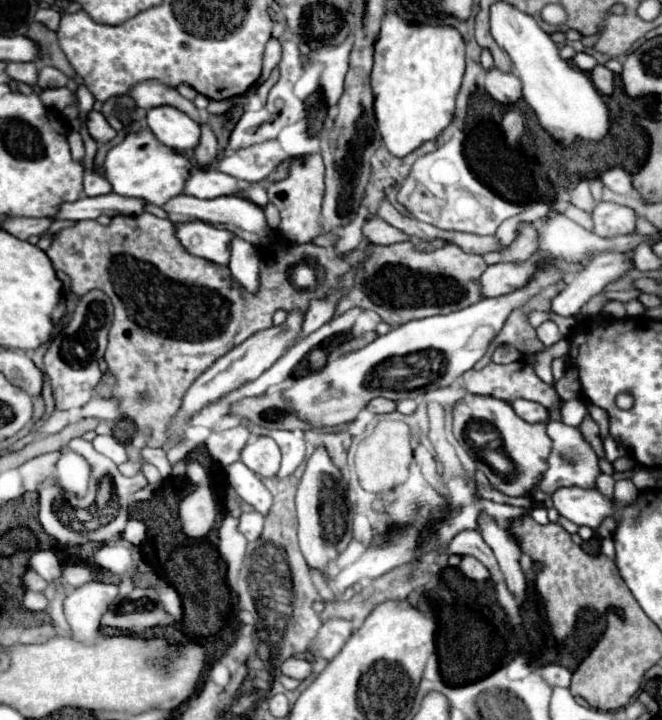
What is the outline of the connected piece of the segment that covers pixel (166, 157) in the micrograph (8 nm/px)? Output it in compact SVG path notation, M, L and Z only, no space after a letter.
M143 129L139 133L127 135L125 141L107 153L105 169L107 181L113 185L115 193L125 197L141 197L147 203L163 205L171 197L183 193L183 185L191 173L191 163L183 153L165 147L149 129Z

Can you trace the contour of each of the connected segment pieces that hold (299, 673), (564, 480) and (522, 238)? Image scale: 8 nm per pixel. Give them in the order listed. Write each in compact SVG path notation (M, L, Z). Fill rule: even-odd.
M295 657L287 659L287 661L281 665L281 673L289 675L289 677L293 677L293 679L297 679L297 677L309 677L311 671L313 671L313 665L311 665L309 661L305 661L305 659L295 659Z
M561 419L549 421L547 423L547 435L553 441L551 453L547 457L547 469L545 473L541 473L539 483L535 485L535 489L543 491L543 493L555 493L561 487L581 487L581 489L597 489L595 481L601 475L599 469L599 457L595 455L593 447L585 441L585 437L581 437L581 429L579 427L571 427L565 425Z
M521 225L517 239L503 253L505 261L525 261L537 251L537 231L531 225Z

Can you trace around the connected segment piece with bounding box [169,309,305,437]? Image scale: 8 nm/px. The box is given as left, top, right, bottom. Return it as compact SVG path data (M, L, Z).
M297 309L295 311L289 311L283 325L273 325L269 329L257 331L253 337L249 337L247 341L243 341L241 345L237 345L229 353L225 353L223 357L219 357L201 377L197 377L197 381L185 393L183 403L181 403L181 409L175 415L175 419L171 421L171 425L169 425L169 433L173 437L177 437L185 429L185 425L187 425L187 421L189 421L189 417L193 413L197 413L199 409L203 409L207 403L211 403L211 401L227 395L229 391L241 387L243 383L257 379L265 369L269 369L297 341L297 337L301 335L301 321L303 321L303 317L305 315L301 311L297 311Z

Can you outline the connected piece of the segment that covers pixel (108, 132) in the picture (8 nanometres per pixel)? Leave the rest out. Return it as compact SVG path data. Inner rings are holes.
M99 111L87 113L87 131L95 141L111 141L117 135L117 131L105 121L105 117Z

